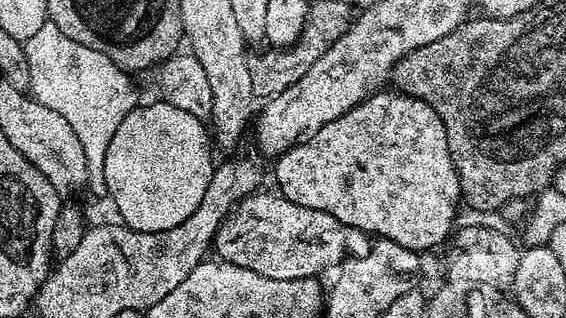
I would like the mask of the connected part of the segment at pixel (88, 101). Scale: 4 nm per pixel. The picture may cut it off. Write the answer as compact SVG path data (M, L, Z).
M45 21L42 29L34 37L23 40L26 62L30 65L30 85L28 91L46 109L66 117L66 122L74 128L78 141L82 141L82 150L86 153L88 166L89 192L102 197L108 195L104 184L103 162L106 161L106 149L113 140L118 125L131 110L138 105L136 91L132 88L129 72L123 71L106 53L78 45L58 25Z

